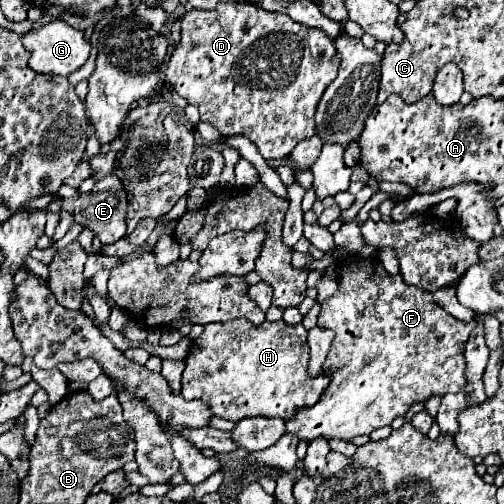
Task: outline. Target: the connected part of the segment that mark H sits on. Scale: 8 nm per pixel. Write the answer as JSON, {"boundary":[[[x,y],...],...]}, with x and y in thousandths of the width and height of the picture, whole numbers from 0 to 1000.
{"boundary":[[[464,633],[456,641],[413,641],[405,661],[381,681],[373,708],[365,712],[369,732],[361,740],[361,788],[397,792],[417,800],[429,827],[452,835],[476,835],[488,827],[556,827],[563,835],[579,831],[595,812],[631,800],[639,776],[655,760],[651,744],[615,752],[611,744],[611,677],[607,653],[591,645],[567,645],[563,637],[504,649],[488,633]]]}

